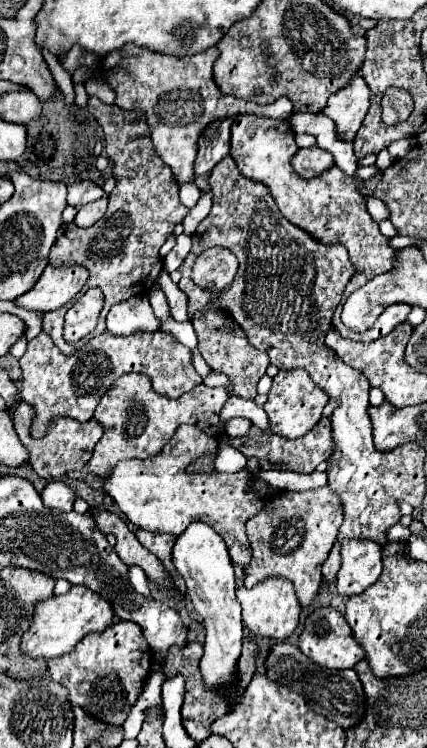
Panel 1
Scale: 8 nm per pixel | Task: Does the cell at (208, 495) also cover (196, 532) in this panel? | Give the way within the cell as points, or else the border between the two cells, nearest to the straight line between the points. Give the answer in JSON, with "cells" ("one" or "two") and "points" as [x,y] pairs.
{"cells":"two","points":[[176,537],[184,533],[184,530],[191,524],[192,520],[208,524],[224,539],[233,566]]}

